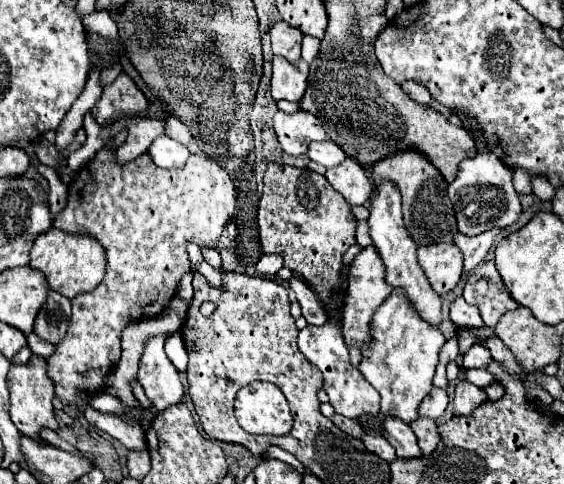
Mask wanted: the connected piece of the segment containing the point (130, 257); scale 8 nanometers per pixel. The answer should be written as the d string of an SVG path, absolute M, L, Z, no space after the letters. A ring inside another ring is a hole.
M100 149L94 161L78 171L76 179L68 187L68 205L56 215L54 227L68 231L70 235L82 233L96 239L106 251L106 275L94 291L72 299L70 327L54 353L46 359L46 371L54 383L54 395L62 403L74 401L80 391L92 395L102 389L108 371L112 371L112 363L118 363L120 359L122 329L128 323L152 319L154 313L162 313L168 307L170 299L176 295L178 281L186 271L190 271L186 251L188 241L194 241L200 247L216 247L222 229L234 215L234 205L234 185L226 169L210 157L191 155L182 170L166 170L156 167L146 153L136 161L116 165L114 151Z

